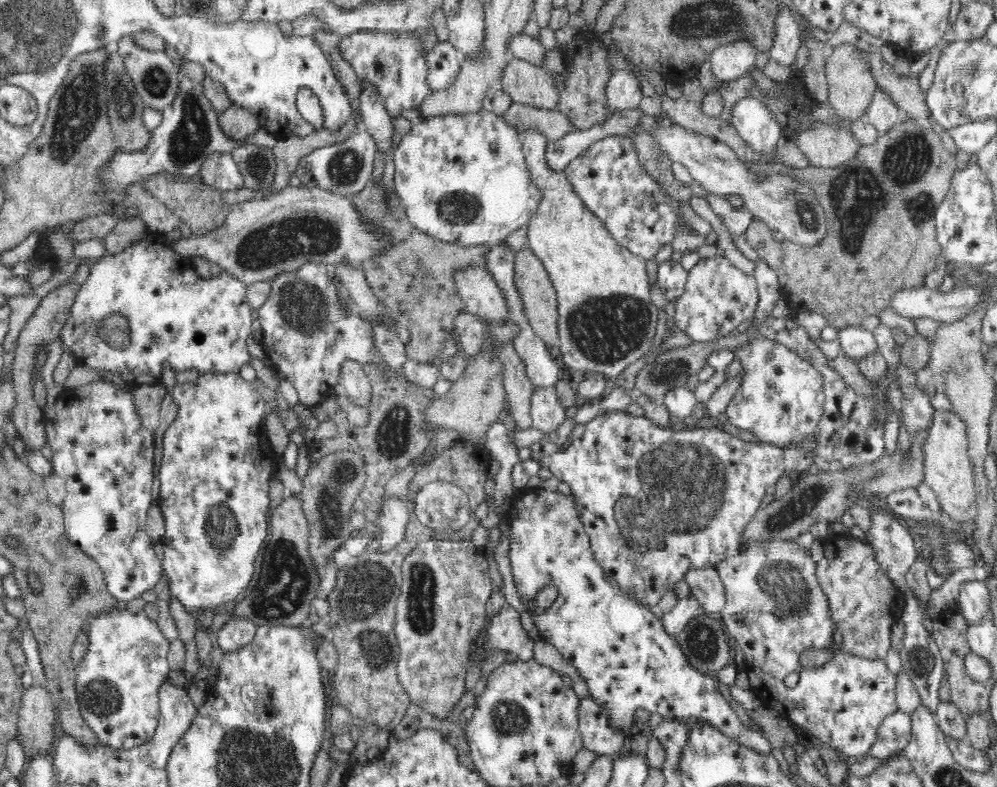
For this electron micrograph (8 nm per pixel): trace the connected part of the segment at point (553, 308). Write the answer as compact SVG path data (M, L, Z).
M524 245L522 248L514 251L513 283L523 304L524 317L528 318L528 323L532 330L547 346L556 345L559 316L557 312L557 294L546 267L544 267L540 258L534 254L534 251L528 245Z

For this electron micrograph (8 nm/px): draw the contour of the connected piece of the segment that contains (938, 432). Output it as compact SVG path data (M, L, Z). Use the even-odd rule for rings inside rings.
M934 412L932 426L930 426L928 442L924 444L924 476L925 483L935 492L940 511L948 514L952 522L974 522L978 515L978 505L976 504L975 482L972 476L972 467L965 441L965 426L957 413Z

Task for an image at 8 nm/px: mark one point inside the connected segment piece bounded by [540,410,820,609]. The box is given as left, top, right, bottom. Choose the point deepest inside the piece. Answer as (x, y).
(654, 501)

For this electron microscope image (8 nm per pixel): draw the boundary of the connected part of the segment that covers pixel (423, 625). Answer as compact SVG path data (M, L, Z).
M441 533L435 538L418 542L414 550L404 558L401 567L402 584L396 599L394 634L400 656L396 663L396 674L401 688L414 702L438 719L446 719L464 695L465 662L468 658L469 642L482 626L485 604L491 598L493 588L488 562L484 558L485 548L475 546L457 533Z

